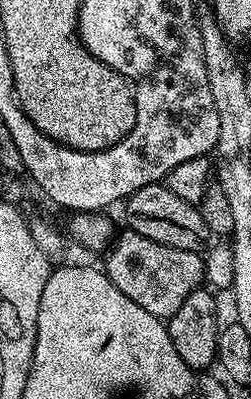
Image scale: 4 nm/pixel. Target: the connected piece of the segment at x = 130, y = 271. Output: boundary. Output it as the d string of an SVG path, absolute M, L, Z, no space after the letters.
M123 229L118 235L119 232L106 252L106 275L113 285L117 285L117 289L121 289L121 293L125 293L125 297L137 301L141 309L161 320L170 319L177 309L181 309L181 301L185 301L185 297L189 297L189 293L193 293L204 282L204 256L197 251L157 245L157 241L149 241L149 237L141 237L141 233L130 229Z

